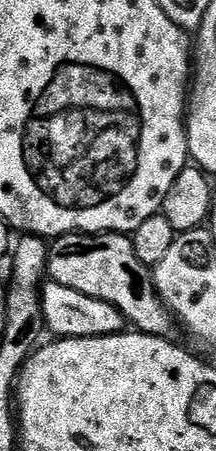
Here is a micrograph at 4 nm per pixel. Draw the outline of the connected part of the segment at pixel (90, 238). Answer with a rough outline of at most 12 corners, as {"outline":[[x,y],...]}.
{"outline":[[68,232],[49,275],[169,337],[151,269],[121,232]]}

